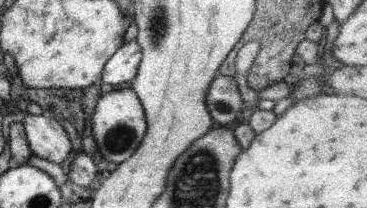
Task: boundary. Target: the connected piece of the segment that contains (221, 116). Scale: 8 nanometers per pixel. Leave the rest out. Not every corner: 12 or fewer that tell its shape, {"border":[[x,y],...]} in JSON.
{"border":[[217,74],[205,104],[216,126],[240,118],[235,77]]}

